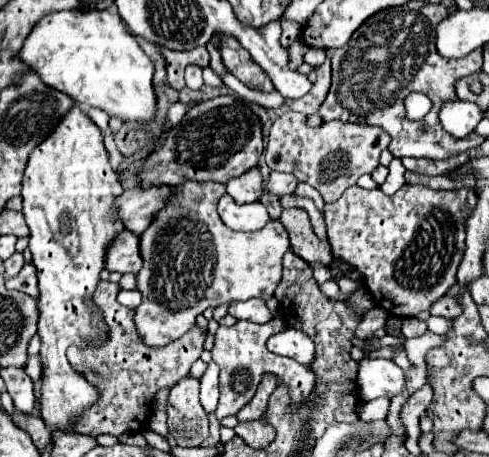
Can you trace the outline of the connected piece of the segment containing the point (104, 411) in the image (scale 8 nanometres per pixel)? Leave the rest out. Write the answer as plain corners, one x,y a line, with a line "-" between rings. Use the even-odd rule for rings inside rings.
105,280
97,284
97,290
91,296
93,304
103,314
103,320
107,324
103,344
87,348
73,346
67,350
67,358
73,370
83,374
83,378
87,378
97,390
101,390
97,402
89,406
79,418
75,418
73,430
77,434
121,436
125,432
139,432
145,426
147,418
151,418
155,394
161,388
171,388
173,384
177,384
177,380
185,378
191,364
203,352
205,336
197,326
189,334
185,334
185,338
179,338
169,346
149,350
149,346
141,344
141,338
137,338
137,332
133,330
133,310
121,306
117,302
117,294
119,284

